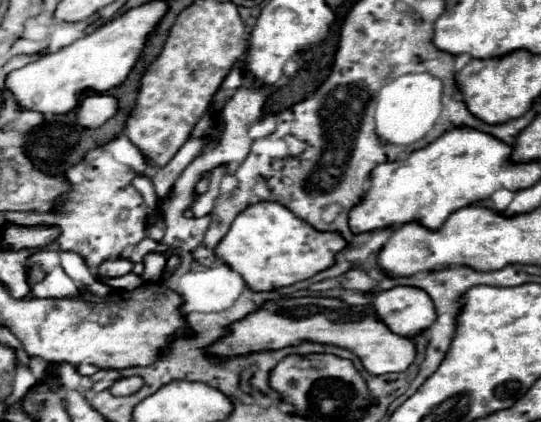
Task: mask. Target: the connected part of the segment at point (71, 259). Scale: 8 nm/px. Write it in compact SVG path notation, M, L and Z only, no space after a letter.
M60 251L60 265L62 265L62 269L66 271L66 275L70 279L80 281L82 285L86 285L90 293L96 293L96 295L108 295L110 293L110 287L104 285L104 283L98 283L94 279L94 275L88 271L88 267L82 263L82 259L76 253Z

